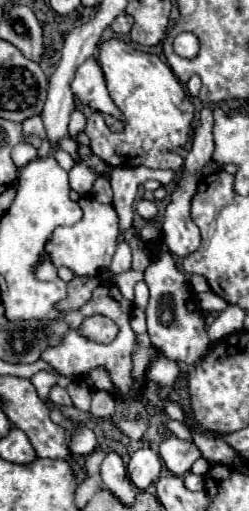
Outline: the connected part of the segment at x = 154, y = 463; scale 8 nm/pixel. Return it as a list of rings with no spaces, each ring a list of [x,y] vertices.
[[[141,447],[131,455],[127,471],[137,489],[147,489],[161,473],[161,457],[151,447]]]

